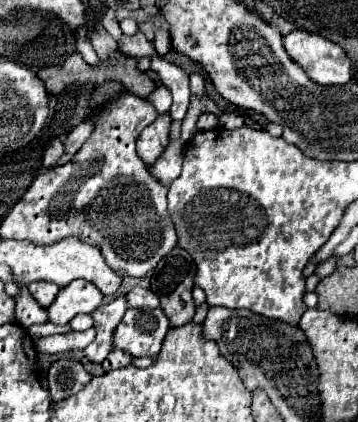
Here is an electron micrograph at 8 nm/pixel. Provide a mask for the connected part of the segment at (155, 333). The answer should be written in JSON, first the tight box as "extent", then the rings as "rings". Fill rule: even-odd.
{"extent":[113,308,169,358],"rings":[[[127,308],[123,320],[113,332],[113,348],[129,352],[131,356],[155,358],[161,342],[169,330],[169,320],[161,308],[133,310]]]}

